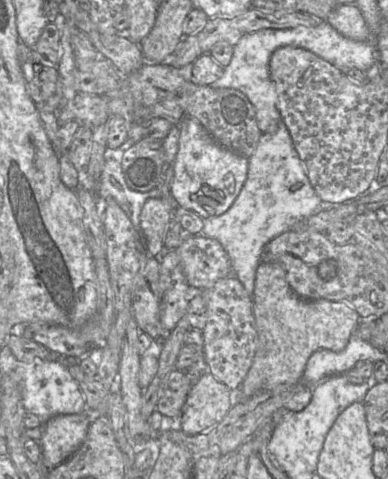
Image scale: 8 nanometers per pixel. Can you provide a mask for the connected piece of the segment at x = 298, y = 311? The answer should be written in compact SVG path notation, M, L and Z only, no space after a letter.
M277 262L260 263L254 291L250 296L258 345L247 376L234 391L234 401L237 398L252 397L278 385L299 382L309 357L320 349L342 351L361 318L353 307L342 301L302 299L292 290L284 268Z

